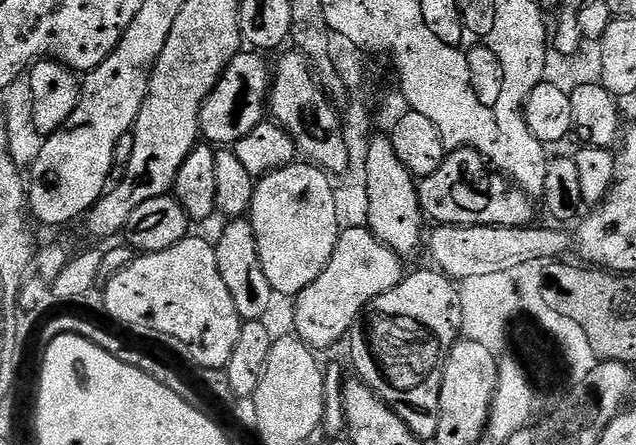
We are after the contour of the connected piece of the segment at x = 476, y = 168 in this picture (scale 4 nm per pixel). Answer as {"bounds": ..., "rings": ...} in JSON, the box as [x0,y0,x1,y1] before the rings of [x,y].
{"bounds":[417,149,534,229],"rings":[[[473,149],[452,150],[439,167],[439,171],[435,171],[429,177],[420,178],[417,194],[421,210],[425,212],[426,218],[437,225],[498,225],[523,229],[534,224],[534,198],[523,192],[504,173],[499,173],[492,168],[489,162]]]}

